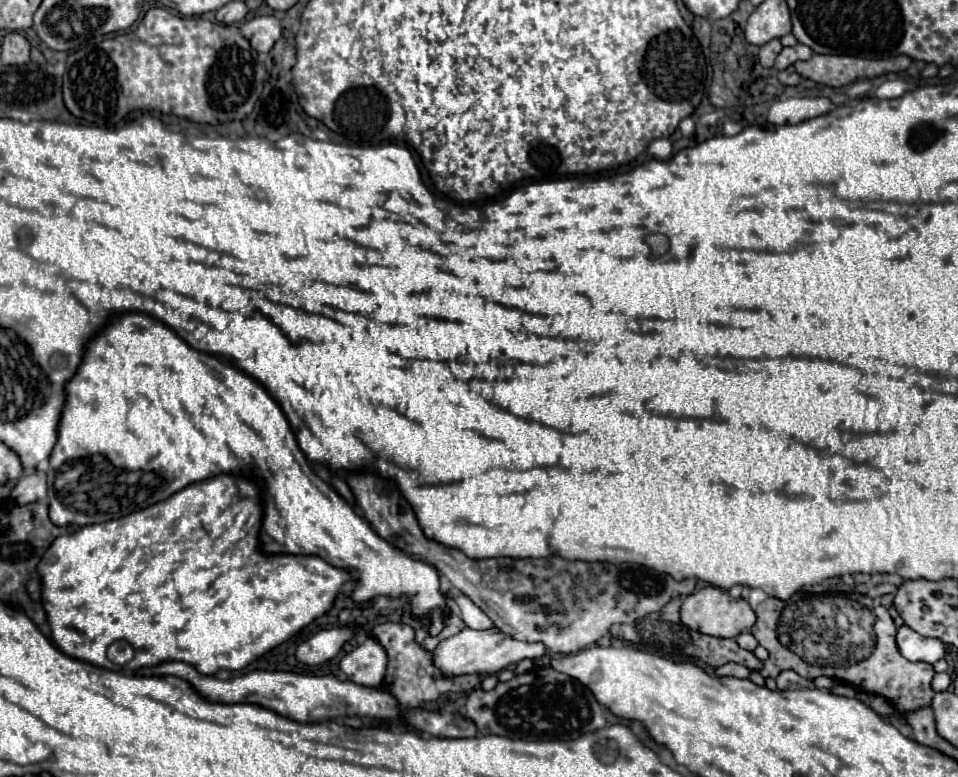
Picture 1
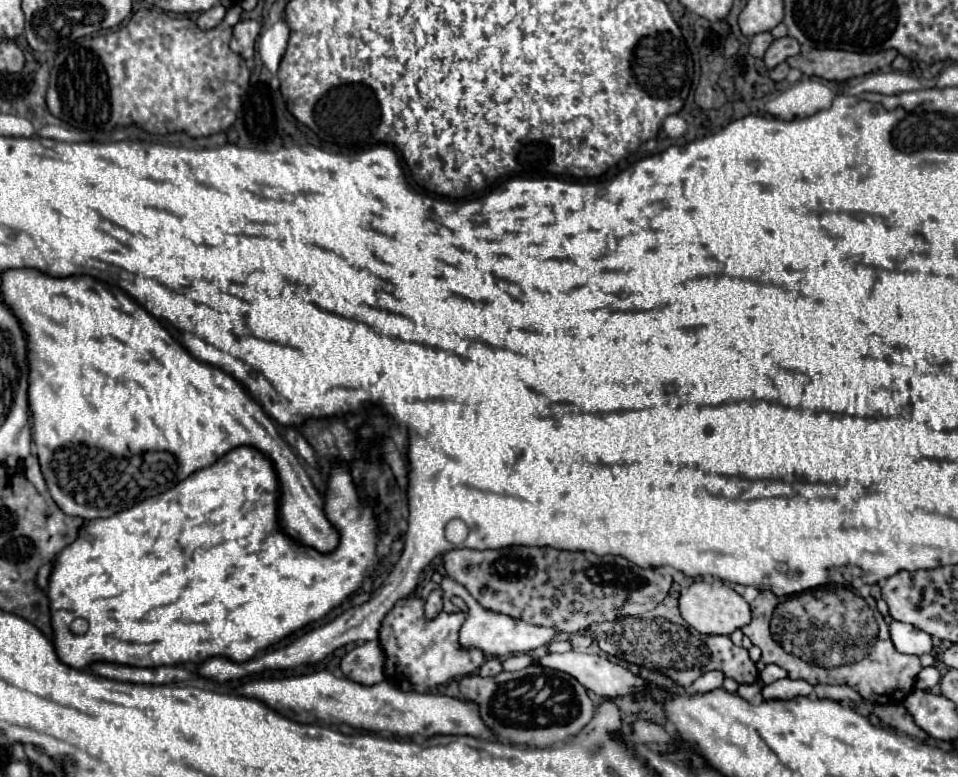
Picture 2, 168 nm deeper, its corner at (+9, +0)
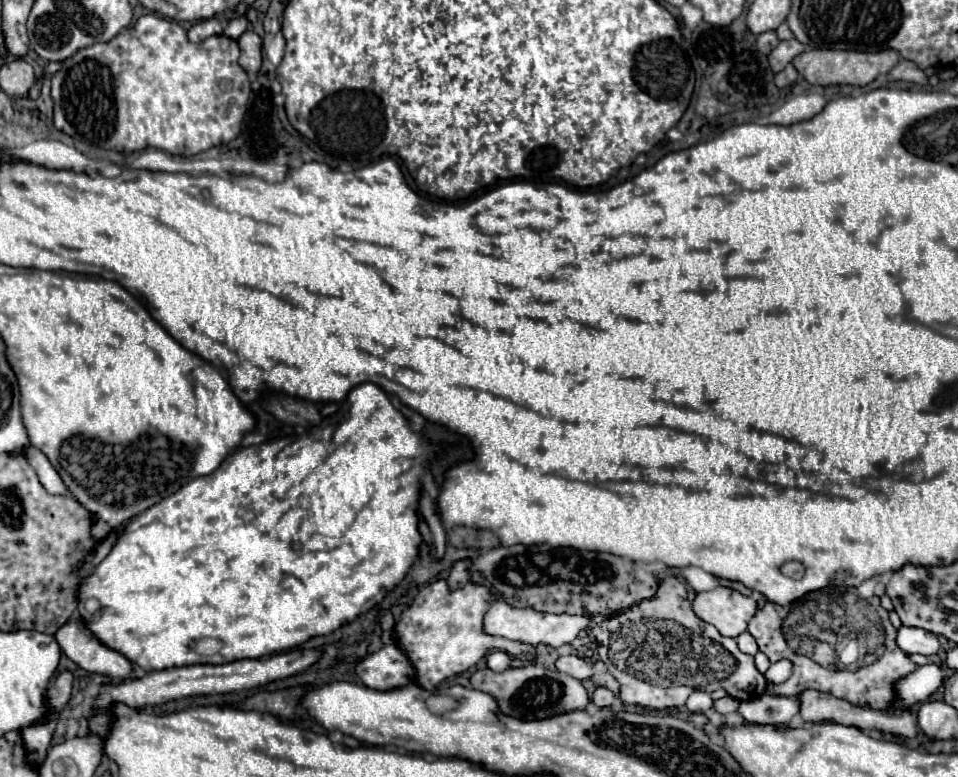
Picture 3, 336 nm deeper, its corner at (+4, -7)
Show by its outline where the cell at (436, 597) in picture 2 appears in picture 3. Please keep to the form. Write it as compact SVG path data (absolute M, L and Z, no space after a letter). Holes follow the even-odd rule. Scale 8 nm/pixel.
M457 562L449 574L449 590L459 590L469 582L471 574L469 574L469 562Z

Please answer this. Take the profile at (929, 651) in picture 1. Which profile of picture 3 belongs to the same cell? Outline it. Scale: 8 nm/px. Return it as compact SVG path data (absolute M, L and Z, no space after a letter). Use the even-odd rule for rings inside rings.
M901 626L897 632L897 646L907 654L937 654L939 652L939 640L935 634L919 628L907 628Z

